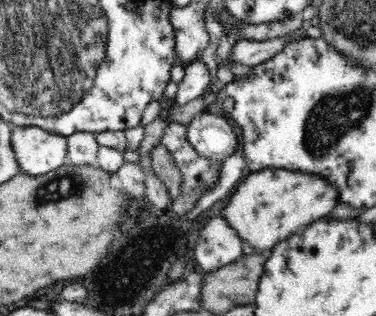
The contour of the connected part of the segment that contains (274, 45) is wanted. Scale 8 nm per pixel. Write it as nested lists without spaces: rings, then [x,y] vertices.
[[[302,26],[284,36],[264,42],[248,42],[240,40],[233,48],[229,59],[238,61],[246,66],[254,66],[282,52],[290,43],[308,36],[308,30]]]

